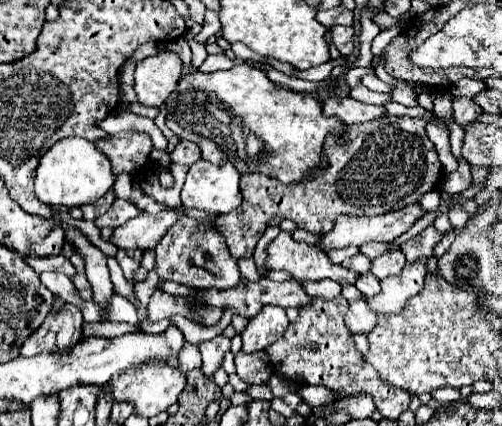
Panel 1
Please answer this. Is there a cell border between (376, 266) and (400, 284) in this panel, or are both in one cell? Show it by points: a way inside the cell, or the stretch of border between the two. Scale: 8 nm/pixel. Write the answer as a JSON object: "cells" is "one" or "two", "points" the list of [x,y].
{"cells":"two","points":[[380,280],[384,279],[385,277],[395,276],[399,273],[402,273],[403,267],[405,267],[405,265],[408,262]]}

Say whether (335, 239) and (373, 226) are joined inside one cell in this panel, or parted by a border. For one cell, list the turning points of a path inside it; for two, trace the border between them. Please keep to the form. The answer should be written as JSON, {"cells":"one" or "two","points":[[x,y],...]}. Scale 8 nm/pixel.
{"cells":"one","points":[[354,236]]}

